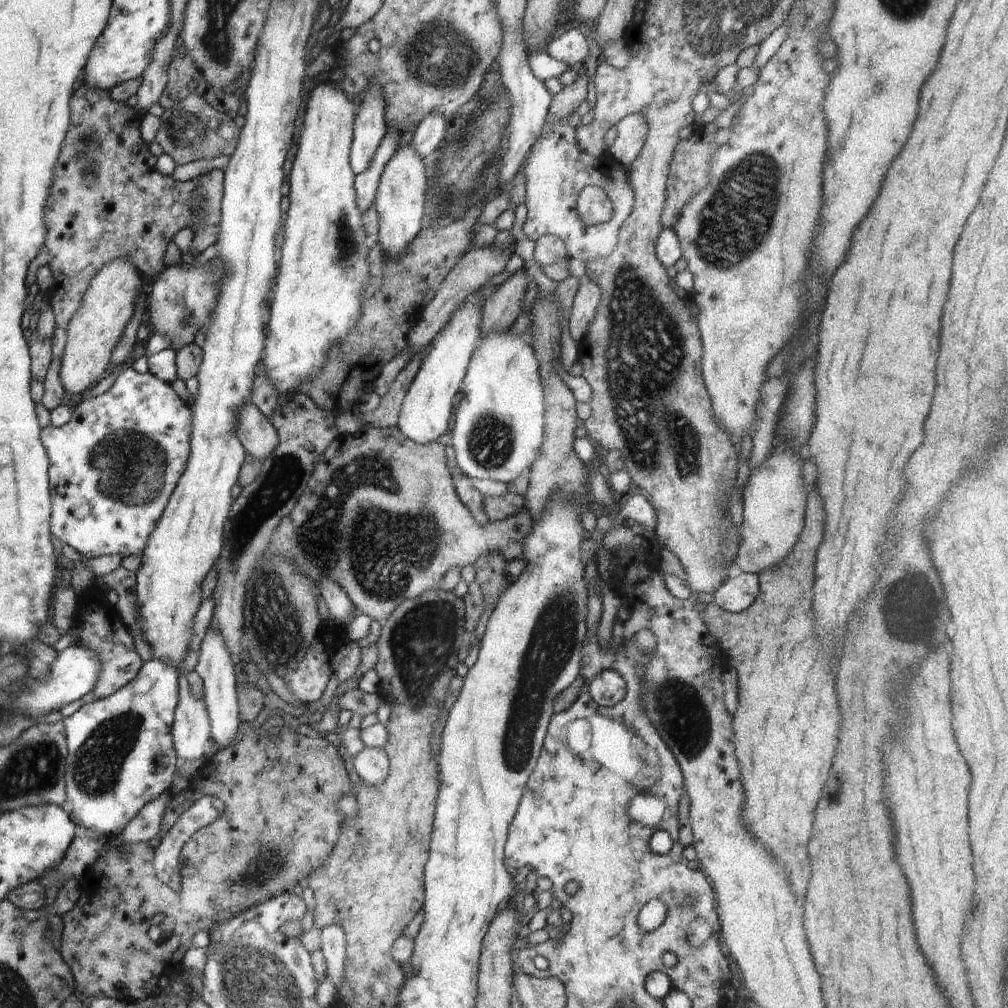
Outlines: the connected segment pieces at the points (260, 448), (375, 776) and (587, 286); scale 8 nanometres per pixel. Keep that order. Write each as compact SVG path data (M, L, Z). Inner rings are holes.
M252 403L244 404L238 412L236 436L245 451L258 460L269 455L279 442L270 420Z
M364 747L353 760L354 768L368 786L380 786L389 772L389 758L383 748Z
M587 275L579 279L578 290L574 297L572 310L570 310L570 322L568 332L574 342L579 343L583 340L590 322L594 320L596 311L599 308L601 290Z

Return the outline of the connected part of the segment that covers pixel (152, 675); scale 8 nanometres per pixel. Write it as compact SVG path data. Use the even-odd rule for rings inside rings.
M152 658L145 661L141 671L138 672L137 678L134 679L132 683L126 684L124 688L121 688L120 691L115 692L113 695L82 705L79 710L76 710L71 716L68 716L63 720L67 742L66 768L64 771L64 780L66 780L65 809L76 825L82 824L82 828L92 830L92 832L96 832L96 834L103 838L111 837L113 834L112 832L120 832L122 828L125 829L134 819L134 816L137 816L138 812L141 812L142 808L146 807L146 804L149 804L158 795L162 794L164 790L170 788L174 773L176 772L177 767L181 765L181 761L178 759L178 756L176 756L172 738L172 725L178 704L178 676L178 670L176 670L174 664Z

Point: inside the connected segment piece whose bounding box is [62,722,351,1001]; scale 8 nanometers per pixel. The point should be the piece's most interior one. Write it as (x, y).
(281, 822)

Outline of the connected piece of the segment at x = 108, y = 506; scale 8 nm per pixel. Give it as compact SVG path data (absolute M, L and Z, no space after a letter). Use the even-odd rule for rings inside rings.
M132 367L124 370L118 370L114 384L100 393L94 398L88 398L72 412L72 420L60 428L48 425L44 431L40 432L42 436L42 446L46 450L48 458L50 458L50 496L52 496L52 534L68 544L70 548L74 548L78 554L88 560L104 556L106 554L122 554L124 556L142 555L148 546L149 536L156 528L158 519L162 516L164 508L172 491L176 488L182 472L186 470L188 458L190 458L190 438L192 438L192 410L191 407L182 400L178 394L172 389L172 385L162 382L154 373L150 371L138 373Z

